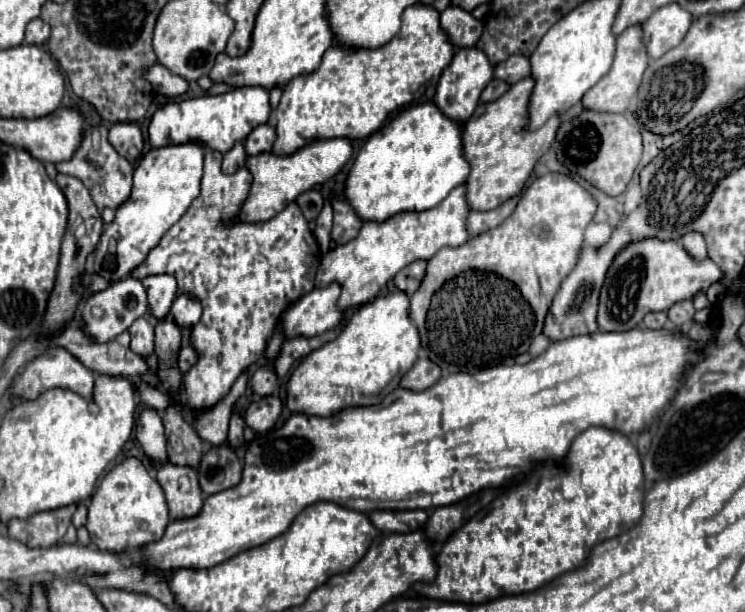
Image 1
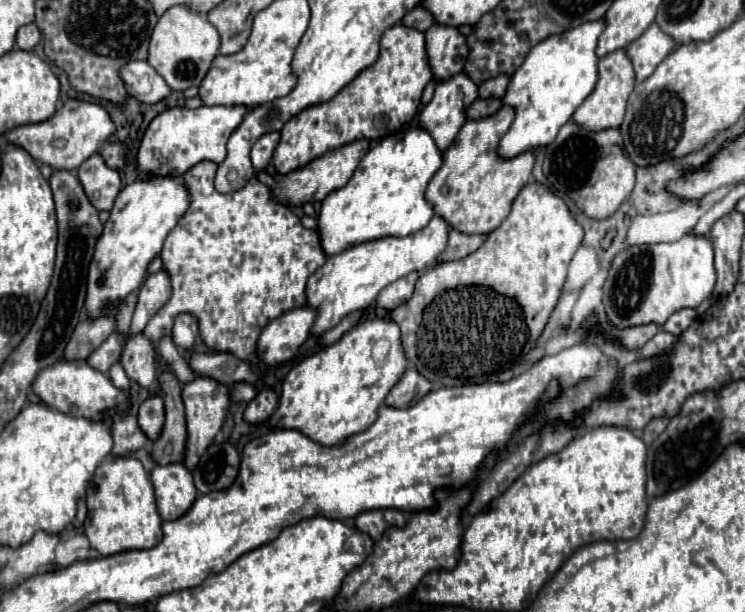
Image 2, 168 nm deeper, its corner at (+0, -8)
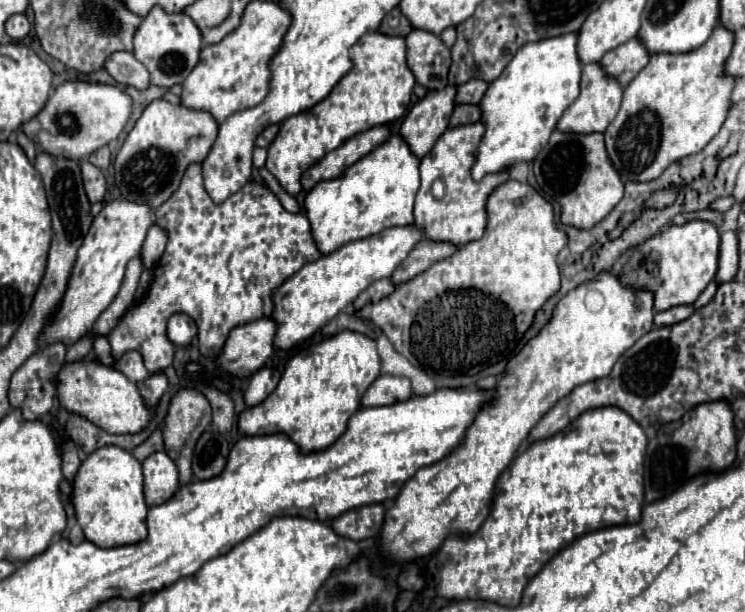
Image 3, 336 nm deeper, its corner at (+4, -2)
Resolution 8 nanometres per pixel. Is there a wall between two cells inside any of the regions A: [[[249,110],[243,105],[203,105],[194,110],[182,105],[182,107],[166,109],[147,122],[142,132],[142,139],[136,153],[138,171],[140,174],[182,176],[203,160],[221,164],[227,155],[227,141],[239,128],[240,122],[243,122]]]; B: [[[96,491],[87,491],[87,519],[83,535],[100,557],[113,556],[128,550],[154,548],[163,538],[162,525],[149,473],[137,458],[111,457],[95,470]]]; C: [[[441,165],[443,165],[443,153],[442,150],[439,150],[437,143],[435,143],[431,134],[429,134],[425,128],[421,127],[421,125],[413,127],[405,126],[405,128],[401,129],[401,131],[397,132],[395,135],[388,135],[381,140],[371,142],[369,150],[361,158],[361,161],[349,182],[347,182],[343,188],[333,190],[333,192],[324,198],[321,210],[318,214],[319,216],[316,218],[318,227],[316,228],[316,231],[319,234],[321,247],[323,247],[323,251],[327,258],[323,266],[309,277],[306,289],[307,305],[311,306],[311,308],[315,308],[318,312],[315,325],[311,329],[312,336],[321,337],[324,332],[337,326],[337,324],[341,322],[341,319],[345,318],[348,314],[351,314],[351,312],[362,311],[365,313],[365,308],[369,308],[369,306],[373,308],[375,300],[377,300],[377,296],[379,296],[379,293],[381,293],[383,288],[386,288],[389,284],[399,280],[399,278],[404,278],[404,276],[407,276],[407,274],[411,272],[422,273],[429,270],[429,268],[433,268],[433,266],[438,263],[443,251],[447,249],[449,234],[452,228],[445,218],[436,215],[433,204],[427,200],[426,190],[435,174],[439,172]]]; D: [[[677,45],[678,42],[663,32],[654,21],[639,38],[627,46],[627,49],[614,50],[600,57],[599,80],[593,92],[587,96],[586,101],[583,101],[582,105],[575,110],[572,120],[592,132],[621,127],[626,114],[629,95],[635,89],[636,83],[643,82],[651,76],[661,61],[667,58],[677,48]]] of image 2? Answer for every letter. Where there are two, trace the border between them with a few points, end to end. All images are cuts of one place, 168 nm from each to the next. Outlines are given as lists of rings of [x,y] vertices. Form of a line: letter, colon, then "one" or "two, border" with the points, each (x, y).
A: one
B: one
C: two, border (436, 215), (423, 227), (406, 235), (387, 235), (354, 243), (327, 256)
D: two, border (626, 49), (625, 51), (634, 70), (636, 82)

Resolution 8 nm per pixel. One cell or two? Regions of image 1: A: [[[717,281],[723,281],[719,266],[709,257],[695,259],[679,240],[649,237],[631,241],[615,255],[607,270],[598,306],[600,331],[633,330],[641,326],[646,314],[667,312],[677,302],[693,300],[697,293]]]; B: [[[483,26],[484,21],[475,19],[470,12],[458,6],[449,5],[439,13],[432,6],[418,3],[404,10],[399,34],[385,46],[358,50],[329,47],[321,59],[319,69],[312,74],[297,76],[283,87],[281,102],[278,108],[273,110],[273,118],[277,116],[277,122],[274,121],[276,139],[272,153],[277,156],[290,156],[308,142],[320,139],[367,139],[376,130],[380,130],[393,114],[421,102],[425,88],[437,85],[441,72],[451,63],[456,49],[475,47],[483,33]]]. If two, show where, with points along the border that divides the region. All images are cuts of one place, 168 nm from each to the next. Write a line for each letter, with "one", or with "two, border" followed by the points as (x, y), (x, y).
A: one
B: two, border (440, 13), (438, 18), (439, 25), (448, 41), (456, 48)

